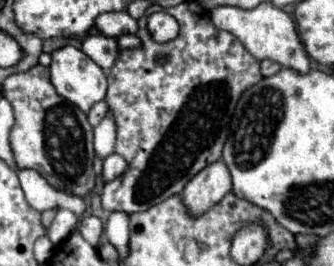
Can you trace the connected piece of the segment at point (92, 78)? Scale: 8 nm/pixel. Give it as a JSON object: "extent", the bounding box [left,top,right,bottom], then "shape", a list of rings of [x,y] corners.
{"extent":[50,45,106,113],"shape":[[[64,45],[52,53],[52,63],[50,63],[50,81],[56,87],[56,93],[64,99],[68,99],[72,105],[88,113],[94,103],[102,101],[106,97],[106,73],[102,67],[98,67],[84,51]]]}

